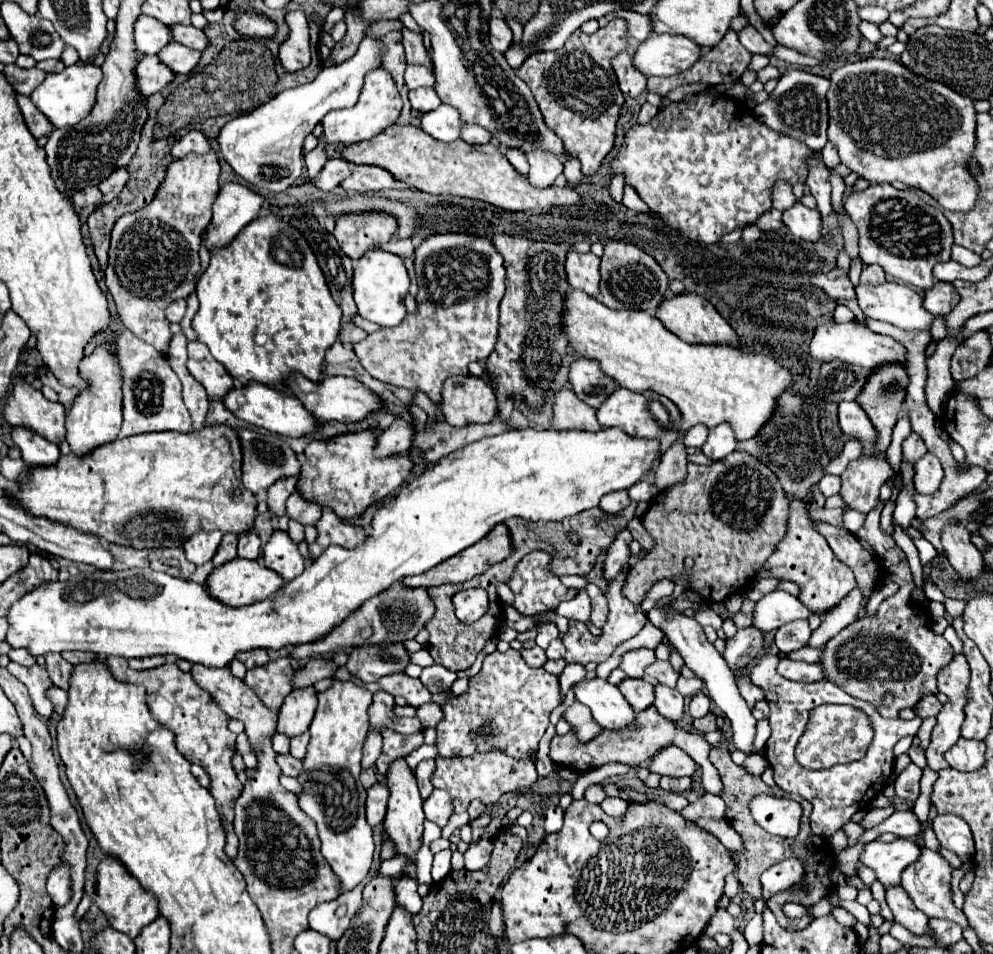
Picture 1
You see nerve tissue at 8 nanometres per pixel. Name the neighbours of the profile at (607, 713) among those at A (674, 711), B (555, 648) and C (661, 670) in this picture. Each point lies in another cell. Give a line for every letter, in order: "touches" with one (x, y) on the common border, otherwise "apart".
A: apart
B: apart
C: apart

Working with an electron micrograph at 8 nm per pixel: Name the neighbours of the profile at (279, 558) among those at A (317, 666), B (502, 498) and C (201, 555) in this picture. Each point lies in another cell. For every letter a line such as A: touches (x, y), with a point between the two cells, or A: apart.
A: apart
B: touches (297, 576)
C: apart

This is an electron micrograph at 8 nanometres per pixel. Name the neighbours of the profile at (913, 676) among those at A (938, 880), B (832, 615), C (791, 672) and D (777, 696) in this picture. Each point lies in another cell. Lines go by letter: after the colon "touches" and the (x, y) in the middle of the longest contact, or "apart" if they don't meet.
A: apart
B: touches (839, 631)
C: touches (821, 670)
D: touches (850, 694)

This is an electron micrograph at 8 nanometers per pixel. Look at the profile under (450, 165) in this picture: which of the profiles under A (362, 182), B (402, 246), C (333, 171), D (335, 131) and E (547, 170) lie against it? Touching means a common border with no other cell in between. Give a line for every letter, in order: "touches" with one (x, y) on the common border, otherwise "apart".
A: touches (382, 167)
B: apart
C: touches (347, 160)
D: touches (367, 139)
E: touches (537, 186)

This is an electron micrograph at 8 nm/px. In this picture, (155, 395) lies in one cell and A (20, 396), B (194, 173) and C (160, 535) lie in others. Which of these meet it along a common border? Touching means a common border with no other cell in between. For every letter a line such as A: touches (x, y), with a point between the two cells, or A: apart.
A: apart
B: touches (145, 341)
C: touches (155, 431)

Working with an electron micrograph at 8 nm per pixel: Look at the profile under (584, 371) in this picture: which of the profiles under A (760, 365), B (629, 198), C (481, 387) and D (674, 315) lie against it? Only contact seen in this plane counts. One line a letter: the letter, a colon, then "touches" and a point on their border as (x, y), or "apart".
A: touches (601, 369)
B: apart
C: apart
D: apart

